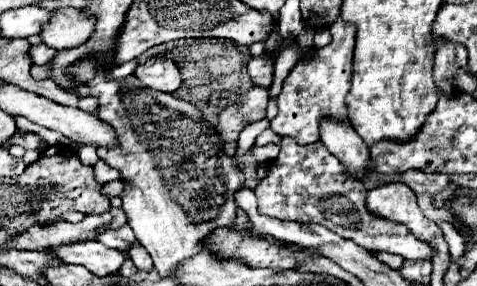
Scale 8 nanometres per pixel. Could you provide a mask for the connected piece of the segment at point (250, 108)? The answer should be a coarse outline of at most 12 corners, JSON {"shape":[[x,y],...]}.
{"shape":[[251,87],[219,113],[223,151],[235,157],[241,129],[265,117],[267,89]]}

